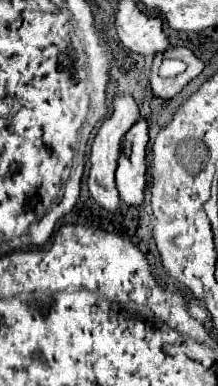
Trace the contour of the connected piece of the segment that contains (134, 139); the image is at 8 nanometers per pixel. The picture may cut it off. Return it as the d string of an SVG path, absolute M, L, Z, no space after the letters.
M140 119L128 133L126 141L130 143L130 155L120 155L116 169L116 187L120 199L126 205L140 207L144 201L146 189L146 145L148 145L148 123Z

